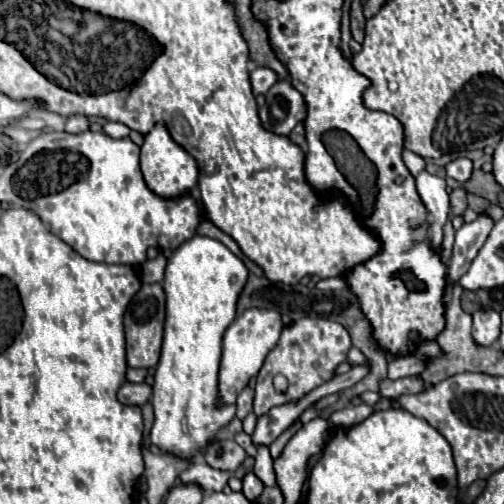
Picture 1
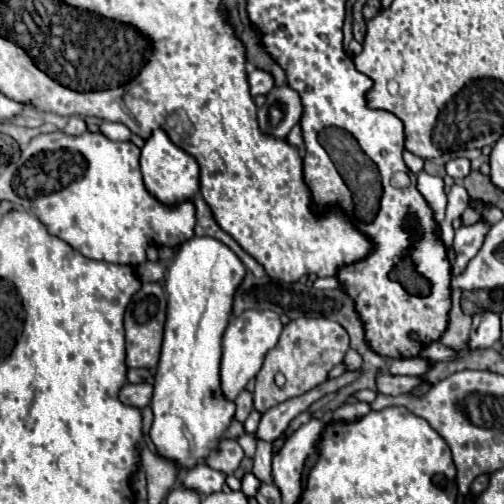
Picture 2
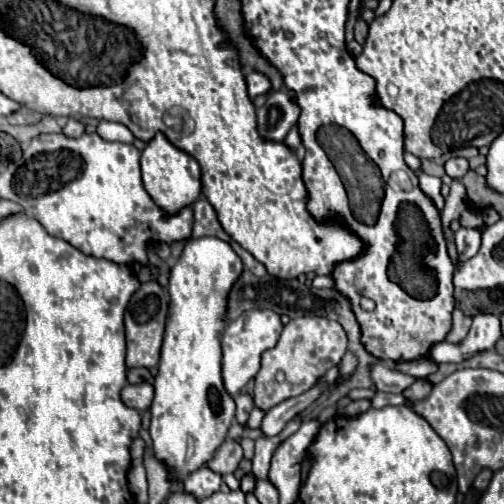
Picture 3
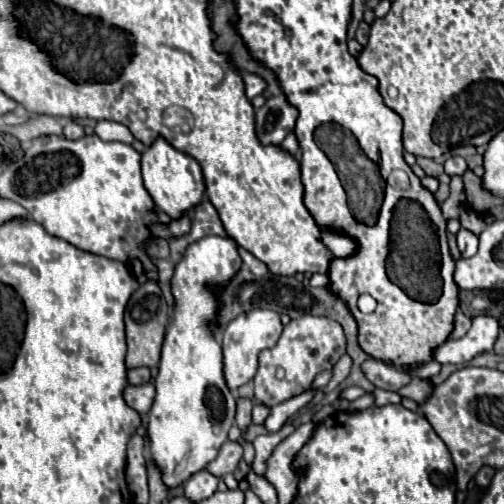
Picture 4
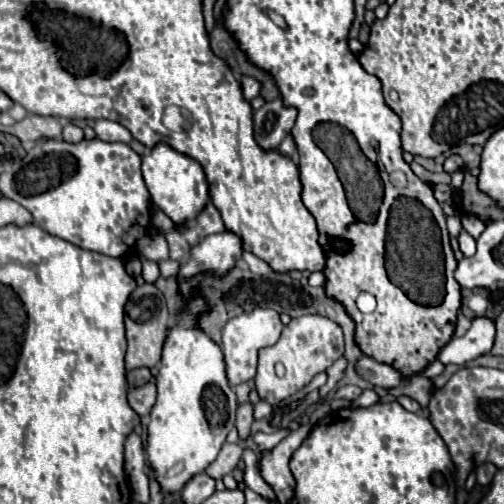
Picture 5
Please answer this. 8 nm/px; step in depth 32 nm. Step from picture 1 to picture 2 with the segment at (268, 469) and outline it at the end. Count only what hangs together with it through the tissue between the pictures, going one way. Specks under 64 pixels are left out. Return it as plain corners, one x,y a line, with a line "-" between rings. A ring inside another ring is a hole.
264,440
256,442
256,456
254,456
252,474
260,482
272,484
272,476
270,476
270,470
272,470
272,452
274,452
274,444
272,442
264,442

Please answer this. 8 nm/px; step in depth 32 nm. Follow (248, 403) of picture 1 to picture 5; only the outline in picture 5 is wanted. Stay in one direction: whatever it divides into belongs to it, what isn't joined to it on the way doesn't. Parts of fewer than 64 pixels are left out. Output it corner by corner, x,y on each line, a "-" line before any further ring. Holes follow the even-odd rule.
246,402
242,406
238,406
238,414
236,414
236,428
238,428
238,438
240,442
244,442
250,436
250,426
254,422
252,416
252,406

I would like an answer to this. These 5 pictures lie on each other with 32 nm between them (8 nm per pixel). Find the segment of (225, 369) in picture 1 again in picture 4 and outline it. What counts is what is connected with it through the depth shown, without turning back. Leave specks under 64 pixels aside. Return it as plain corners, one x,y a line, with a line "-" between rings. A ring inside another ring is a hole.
256,308
252,312
240,314
236,320
230,320
222,332
222,350
224,350
224,376
230,390
246,384
254,378
258,370
258,354
264,348
272,348
282,334
280,314
264,308

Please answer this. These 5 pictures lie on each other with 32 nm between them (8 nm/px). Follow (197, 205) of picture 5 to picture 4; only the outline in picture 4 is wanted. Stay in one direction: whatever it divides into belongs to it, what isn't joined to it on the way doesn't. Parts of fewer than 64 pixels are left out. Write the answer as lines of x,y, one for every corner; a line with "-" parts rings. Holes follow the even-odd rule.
158,138
142,154
142,178
144,178
144,186
150,192
154,204
174,220
178,220
186,214
192,216
192,210
198,204
202,204
202,200
204,200
206,184
204,184
200,164
192,156
188,156
184,152
178,152
164,138

